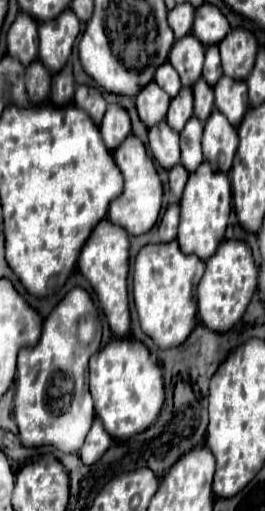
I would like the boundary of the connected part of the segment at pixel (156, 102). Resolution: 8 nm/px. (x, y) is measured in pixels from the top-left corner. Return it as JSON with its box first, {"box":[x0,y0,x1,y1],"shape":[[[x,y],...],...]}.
{"box":[135,82,171,128],"shape":[[[151,82],[149,86],[145,86],[135,100],[137,100],[139,118],[141,118],[141,122],[147,128],[151,128],[157,122],[165,120],[165,114],[167,114],[171,98],[155,82]]]}

